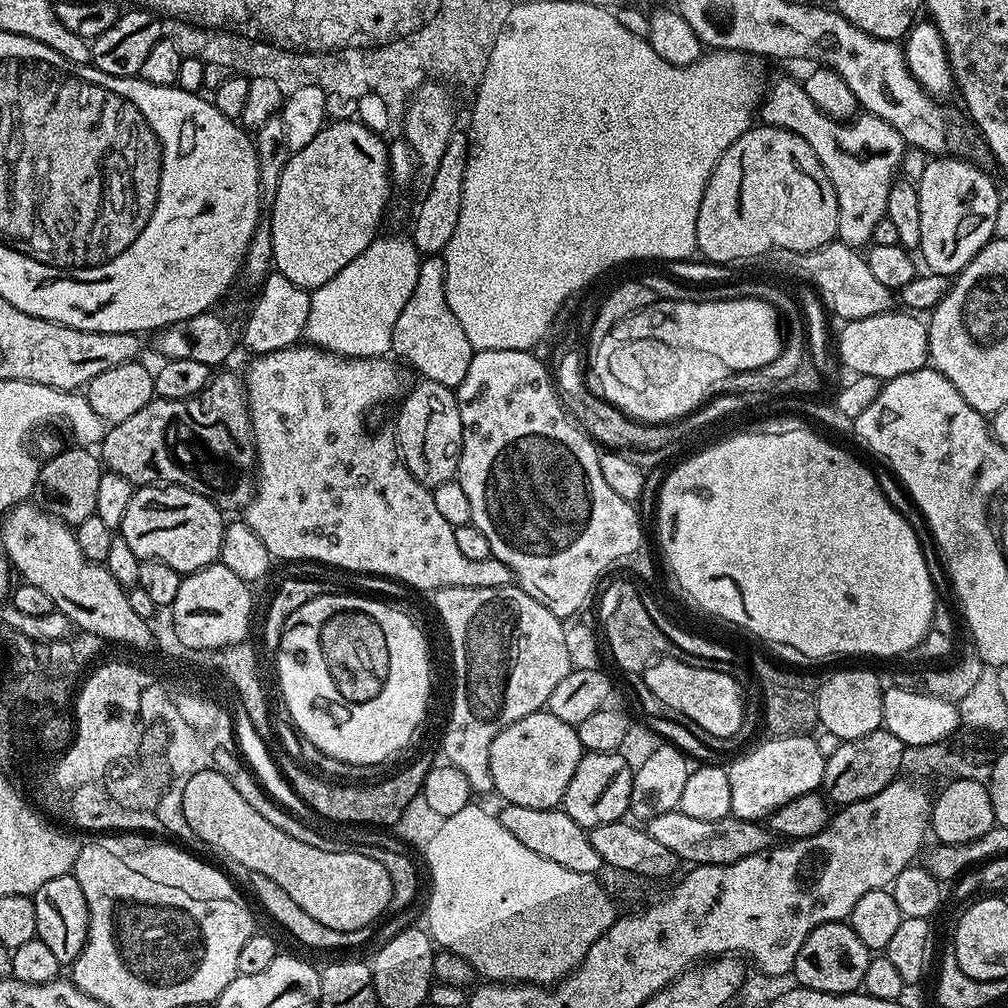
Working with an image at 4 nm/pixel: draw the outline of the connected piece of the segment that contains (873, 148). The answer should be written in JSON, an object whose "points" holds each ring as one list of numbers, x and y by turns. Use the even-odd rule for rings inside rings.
{"points":[[799,79,780,80,769,92,767,89,758,116,764,119,761,121,765,125,785,128,810,142,814,154,818,154,822,166,828,171,838,198,836,234,839,243,863,249,872,240,872,231,878,222,885,219,888,195,897,179,900,159,904,156,906,145,898,130,894,130,890,122,867,114,857,115,847,122,831,120,818,110,818,106,814,106,814,102,810,102]]}

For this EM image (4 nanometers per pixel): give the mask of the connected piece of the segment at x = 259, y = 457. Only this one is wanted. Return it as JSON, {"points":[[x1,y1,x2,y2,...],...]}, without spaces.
{"points":[[297,342,290,348,274,350,265,356,257,356,251,362,248,373,243,373,244,391,248,393,248,413,252,419,252,435,256,446,256,474,252,501,243,509,242,520,258,534,262,546,277,561,280,560,317,560,320,564,329,564,332,568,345,568,348,572,369,572,372,576,389,576,392,580,401,580,412,588,421,588,428,594,435,594,439,588,466,586,467,588,507,588,513,583,512,571,504,562,495,556,487,556,484,560,465,558,458,550,458,542,454,539,456,529,442,513,437,510,432,489,422,486,410,470,406,470,404,459,400,457,400,449,396,446,395,435,388,432,368,432,368,411,384,404,387,400,395,401,405,387,400,372,391,364,391,359,375,356,374,358,354,358,353,356,335,356,307,342]]}

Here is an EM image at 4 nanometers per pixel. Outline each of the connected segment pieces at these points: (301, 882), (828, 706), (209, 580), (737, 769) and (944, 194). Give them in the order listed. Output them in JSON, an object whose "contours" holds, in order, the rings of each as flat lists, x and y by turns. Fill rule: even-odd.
{"contours":[[[206,769,202,773,194,774,182,795,182,813,186,816,186,822,193,831,197,841,209,844,220,856,233,860,240,868,245,868,248,874,257,872,266,874,266,878,278,882,306,914,311,914,317,922,330,926,330,930,338,930,345,934,360,932,367,924,372,924,380,915,389,911,391,902,390,875,385,867,373,857,367,857,361,850,333,851,331,847,326,850,317,850,312,844,298,842,298,838,292,838,287,829,279,829,274,822,266,822,234,786,220,772,214,769]],[[844,668,841,672,832,672,824,681,819,681,816,689,816,709,818,710,818,724,825,728,830,735,836,736,837,741,862,738,874,730,882,727,882,698,885,685,868,668]],[[222,563,207,564,199,568,197,572,189,572,183,577,178,586,178,598,170,605,173,612,174,630,177,631,178,639,184,643,189,650,195,648,206,648,215,650,230,647,249,639,248,627,252,624,252,592,249,585,234,570,226,570]],[[811,735,768,738,765,744,750,749,745,756,738,757,733,764,729,763,727,769,730,778,731,815,743,820,764,822,779,808,786,806,786,802,794,802,794,798,802,798,802,794,816,792,824,783,826,752,825,749,820,749,818,741,812,739]],[[932,158,916,189,920,199,922,238,919,255,924,255,927,271,955,277,976,257,979,248,993,239,1002,193,976,164,964,158]]]}

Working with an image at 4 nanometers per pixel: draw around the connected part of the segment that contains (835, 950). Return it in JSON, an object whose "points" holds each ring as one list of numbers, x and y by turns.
{"points":[[845,921,823,923,815,927,806,938,795,956,792,976,799,987,818,990,824,993,847,995,857,991,864,983,866,966,872,953,856,934,852,926]]}

